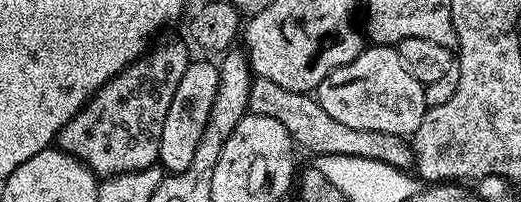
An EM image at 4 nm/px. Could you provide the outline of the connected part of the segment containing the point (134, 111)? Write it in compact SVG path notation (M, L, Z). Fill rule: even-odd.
M171 39L168 43L158 43L143 58L136 59L120 75L109 80L59 131L58 150L77 156L96 177L133 173L159 163L161 129L165 129L165 117L169 117L173 93L177 93L177 85L193 59L187 56L186 42L183 44L179 39Z

